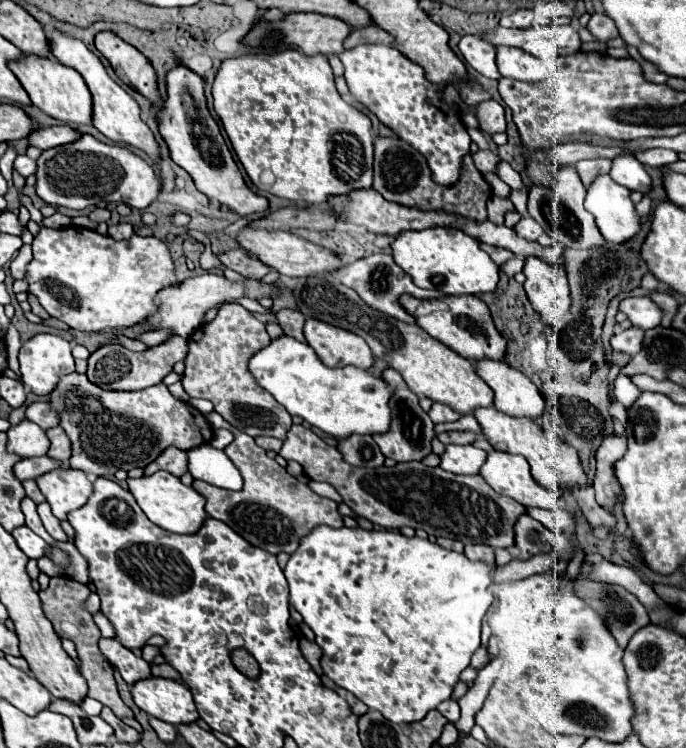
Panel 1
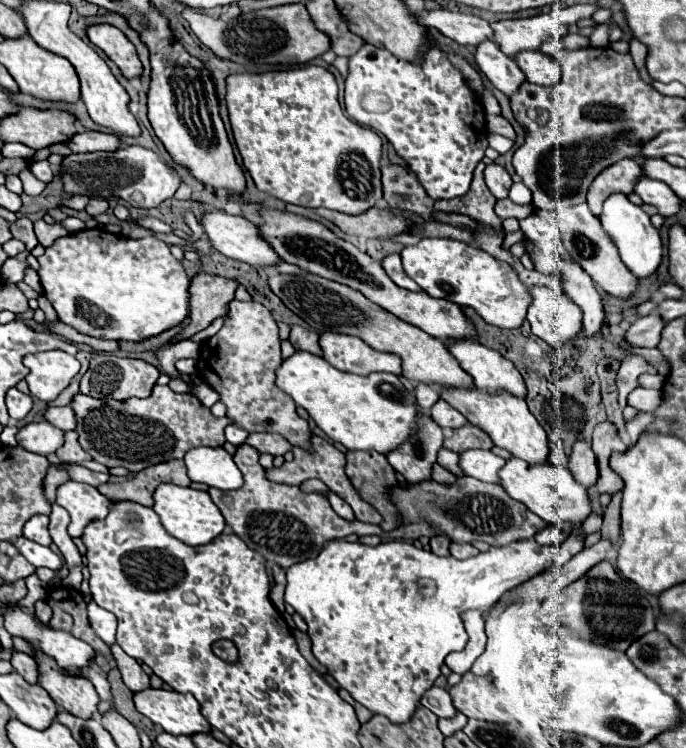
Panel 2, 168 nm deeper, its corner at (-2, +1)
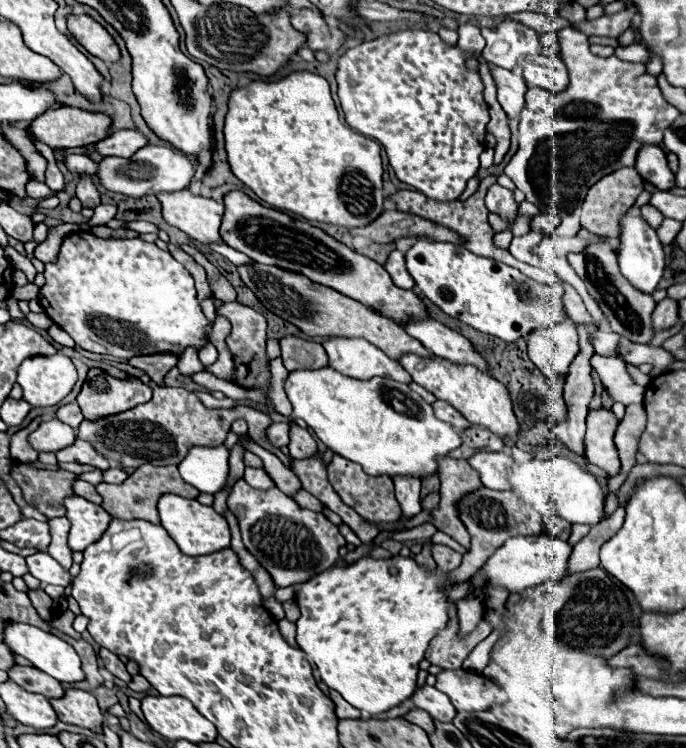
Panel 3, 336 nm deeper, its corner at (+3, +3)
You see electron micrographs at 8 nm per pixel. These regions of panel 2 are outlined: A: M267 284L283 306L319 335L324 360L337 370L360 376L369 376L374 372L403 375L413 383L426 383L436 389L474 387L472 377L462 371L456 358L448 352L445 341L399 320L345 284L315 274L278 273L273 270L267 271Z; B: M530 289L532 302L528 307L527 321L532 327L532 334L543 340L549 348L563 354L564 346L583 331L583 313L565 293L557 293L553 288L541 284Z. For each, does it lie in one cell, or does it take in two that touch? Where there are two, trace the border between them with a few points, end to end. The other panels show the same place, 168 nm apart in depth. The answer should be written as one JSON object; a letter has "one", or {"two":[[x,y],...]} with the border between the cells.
{"A":{"two":[[319,335],[325,330],[356,335],[380,351],[394,353],[400,359],[402,374]]},"B":"one"}

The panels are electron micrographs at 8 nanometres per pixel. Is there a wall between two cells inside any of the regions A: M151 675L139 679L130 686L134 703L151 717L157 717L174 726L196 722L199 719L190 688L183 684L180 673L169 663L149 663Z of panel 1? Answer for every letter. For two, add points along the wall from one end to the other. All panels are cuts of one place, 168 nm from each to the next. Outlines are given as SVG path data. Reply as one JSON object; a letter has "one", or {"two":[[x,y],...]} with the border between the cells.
{"A":{"two":[[151,674],[173,678],[181,682]]}}

